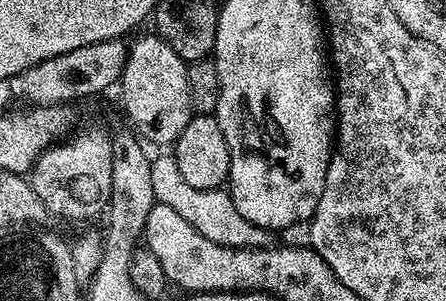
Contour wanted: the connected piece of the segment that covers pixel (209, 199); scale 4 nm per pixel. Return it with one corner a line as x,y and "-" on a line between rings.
173,155
154,156
150,162
152,170
152,190
154,199
157,203
172,206
187,220
196,226
204,238
208,238
217,244
223,244
229,248
264,248
271,243
271,233
265,228
257,228
232,202
229,191
222,188
213,188
212,190
196,190
196,186
188,186
176,166

